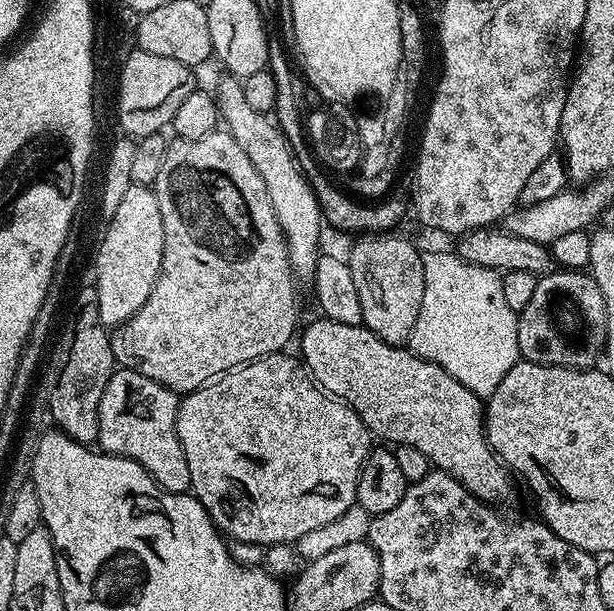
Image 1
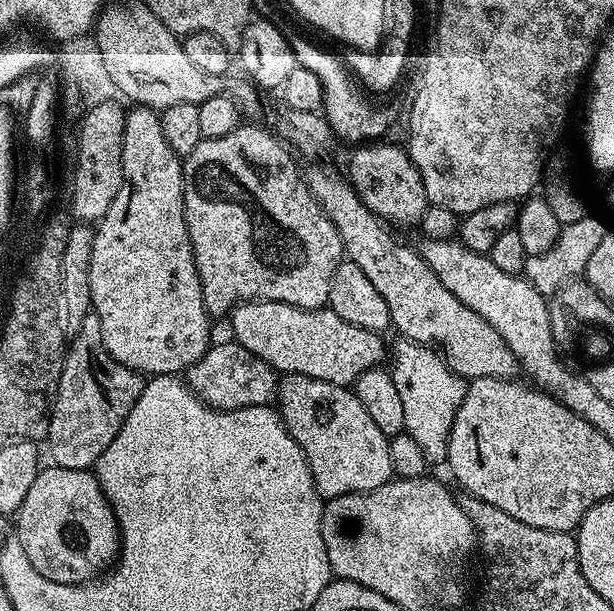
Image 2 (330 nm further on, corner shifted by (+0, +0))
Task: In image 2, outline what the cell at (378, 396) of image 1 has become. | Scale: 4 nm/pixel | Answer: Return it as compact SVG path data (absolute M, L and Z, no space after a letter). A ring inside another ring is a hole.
M250 300L241 302L237 308L233 308L230 313L230 321L232 320L232 332L235 343L246 346L246 350L250 350L250 354L254 354L258 358L262 358L262 362L266 362L271 368L275 368L277 373L287 374L290 376L305 376L306 378L314 378L322 382L330 382L331 384L343 384L345 386L355 385L356 379L360 377L366 370L383 365L386 360L386 352L384 356L384 339L385 337L379 332L371 332L370 330L362 330L358 326L350 326L350 322L346 322L346 318L338 318L338 314L334 314L331 308L325 306L323 308L299 308L298 306L290 306L282 302L274 302L273 300Z

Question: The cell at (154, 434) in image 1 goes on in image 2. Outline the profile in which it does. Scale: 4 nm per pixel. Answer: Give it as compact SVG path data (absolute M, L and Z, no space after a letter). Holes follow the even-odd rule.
M235 342L229 344L213 343L206 354L186 369L188 389L211 408L220 408L223 412L233 412L250 406L268 406L278 396L278 373L262 358L250 354L246 346Z

